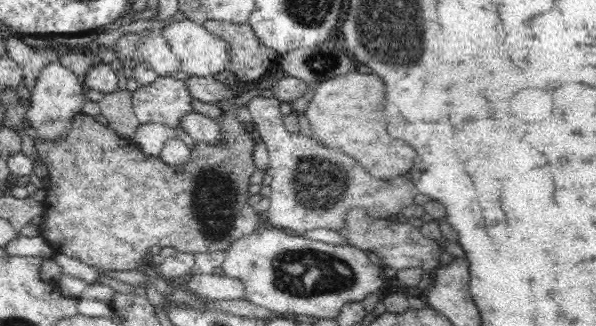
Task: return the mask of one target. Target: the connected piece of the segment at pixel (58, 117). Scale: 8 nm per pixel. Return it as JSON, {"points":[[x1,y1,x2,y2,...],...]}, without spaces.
{"points":[[51,62,41,70,35,83,34,90,31,91,31,107,24,118,27,133,35,140,47,139,49,142,63,138,70,129,73,115,83,113,87,101,83,80,59,62]]}

